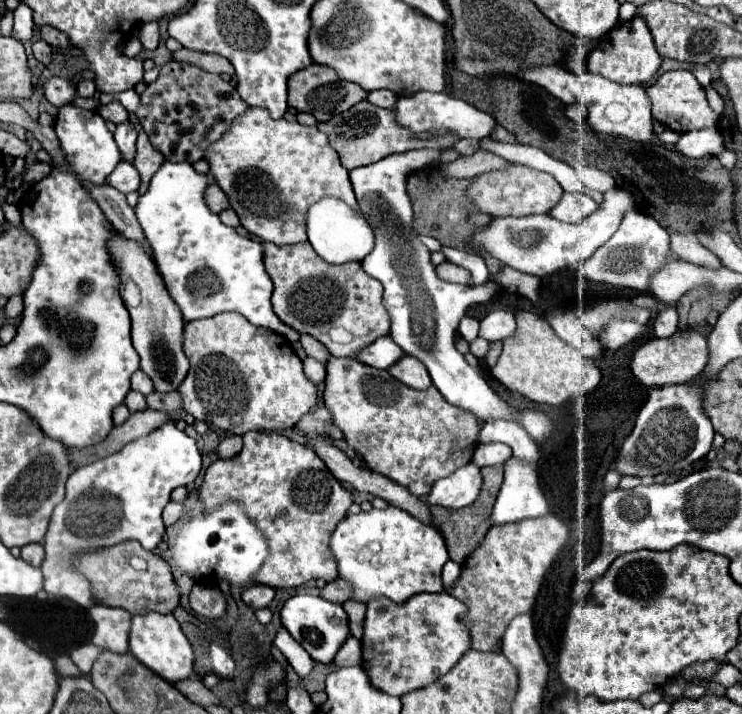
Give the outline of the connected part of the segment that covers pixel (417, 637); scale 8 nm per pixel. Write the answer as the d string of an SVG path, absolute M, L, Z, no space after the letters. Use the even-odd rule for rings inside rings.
M418 593L418 597L410 597L406 605L394 605L392 601L378 599L366 603L366 619L364 619L364 637L362 637L362 669L366 669L366 675L370 677L370 683L394 697L402 697L414 689L426 687L446 675L460 657L470 649L470 637L468 637L468 625L462 621L464 603L460 603L450 593Z

